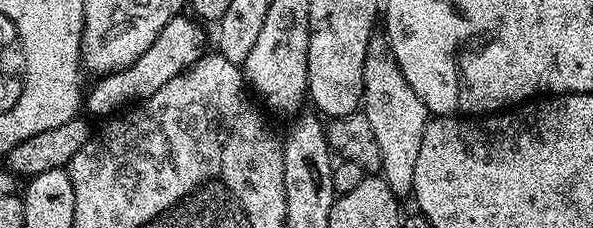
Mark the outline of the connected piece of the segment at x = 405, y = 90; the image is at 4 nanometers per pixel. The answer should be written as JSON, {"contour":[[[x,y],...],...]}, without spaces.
{"contour":[[[376,33],[368,41],[364,57],[364,89],[361,110],[372,125],[376,145],[382,154],[381,178],[399,197],[409,196],[414,189],[416,173],[416,153],[420,153],[420,141],[424,141],[424,129],[428,122],[428,112],[424,101],[416,97],[416,89],[408,85],[408,77],[400,69],[385,34]]]}

